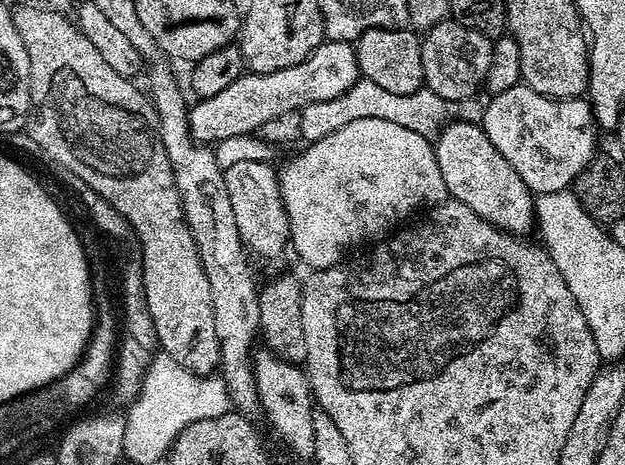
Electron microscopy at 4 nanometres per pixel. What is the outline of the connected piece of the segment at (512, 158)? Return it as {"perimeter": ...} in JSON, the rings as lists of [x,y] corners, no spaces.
{"perimeter":[[[526,84],[494,95],[483,108],[481,125],[493,148],[509,160],[532,195],[566,190],[596,157],[597,127],[586,97],[550,98]]]}

